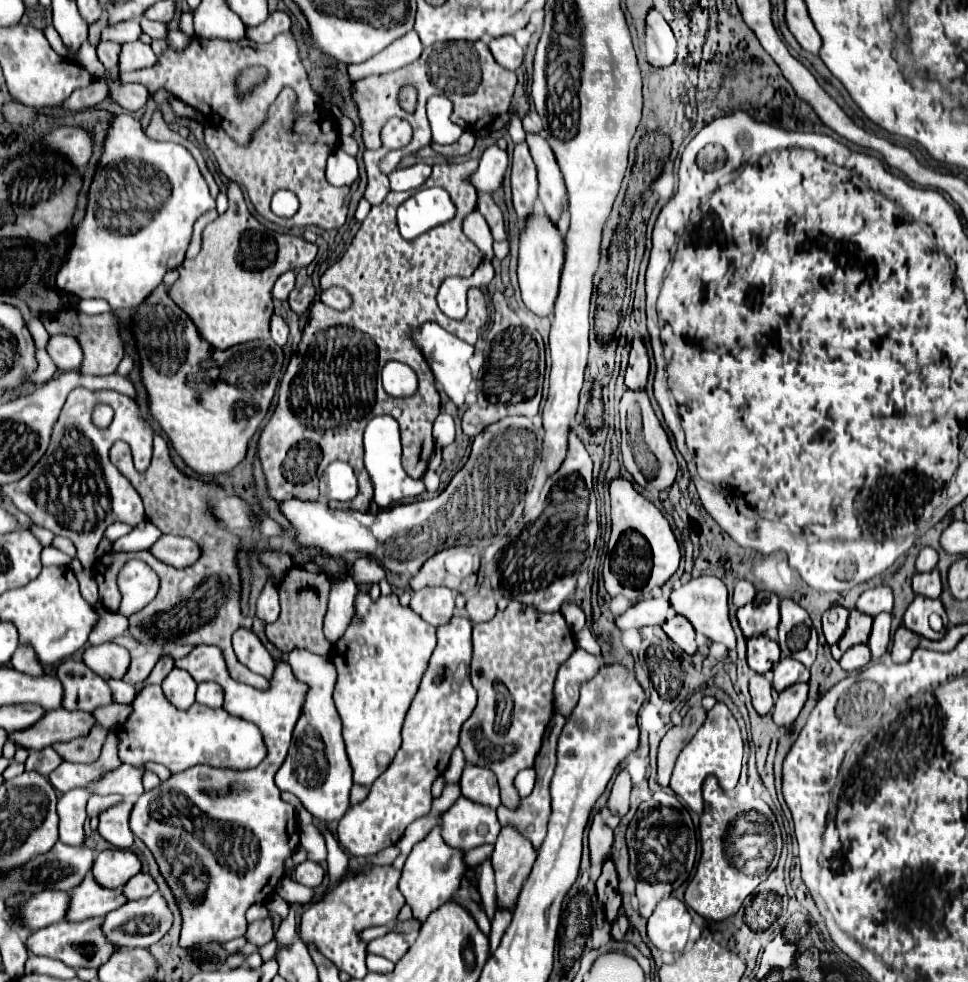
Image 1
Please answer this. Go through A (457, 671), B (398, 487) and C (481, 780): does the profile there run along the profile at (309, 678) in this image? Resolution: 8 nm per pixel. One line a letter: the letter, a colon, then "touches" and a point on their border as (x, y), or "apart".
A: touches (345, 813)
B: apart
C: apart

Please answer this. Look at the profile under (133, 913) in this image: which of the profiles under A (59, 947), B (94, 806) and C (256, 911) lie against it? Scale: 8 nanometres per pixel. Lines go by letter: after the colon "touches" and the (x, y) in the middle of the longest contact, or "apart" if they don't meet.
A: touches (107, 934)
B: apart
C: apart

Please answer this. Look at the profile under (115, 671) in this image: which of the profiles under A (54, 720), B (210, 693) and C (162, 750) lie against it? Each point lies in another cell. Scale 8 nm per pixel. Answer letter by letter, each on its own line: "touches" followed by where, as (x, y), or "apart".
A: apart
B: apart
C: apart

